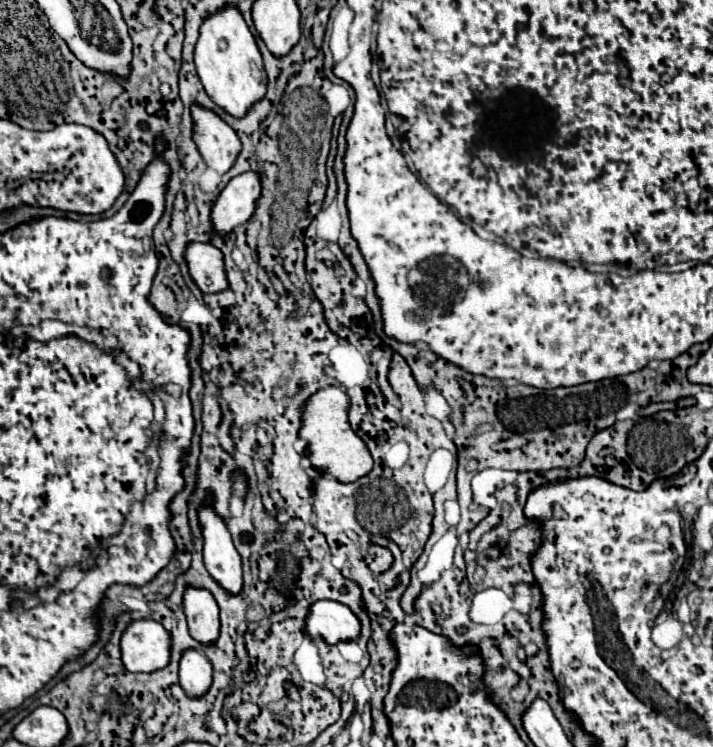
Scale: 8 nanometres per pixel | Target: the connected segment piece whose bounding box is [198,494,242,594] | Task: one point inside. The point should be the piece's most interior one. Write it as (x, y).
(222, 561)

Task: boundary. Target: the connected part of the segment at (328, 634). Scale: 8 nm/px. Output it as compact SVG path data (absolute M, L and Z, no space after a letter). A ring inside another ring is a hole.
M318 600L308 608L302 632L310 638L322 638L328 644L336 644L356 638L360 622L348 606L332 600Z

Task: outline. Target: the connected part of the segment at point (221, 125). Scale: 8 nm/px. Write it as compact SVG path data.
M192 104L190 114L194 122L192 138L202 158L218 174L228 172L242 148L236 132L216 112L200 104Z

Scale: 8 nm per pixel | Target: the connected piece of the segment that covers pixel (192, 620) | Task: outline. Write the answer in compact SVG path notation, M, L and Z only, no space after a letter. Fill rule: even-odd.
M186 586L182 600L192 638L196 638L202 644L212 644L220 632L218 604L214 596L206 588Z

